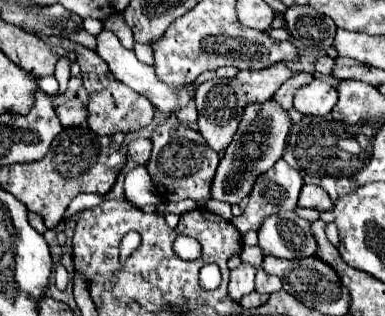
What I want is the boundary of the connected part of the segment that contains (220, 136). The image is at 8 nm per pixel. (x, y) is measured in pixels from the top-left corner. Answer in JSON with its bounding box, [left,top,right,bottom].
[195,63,295,153]

